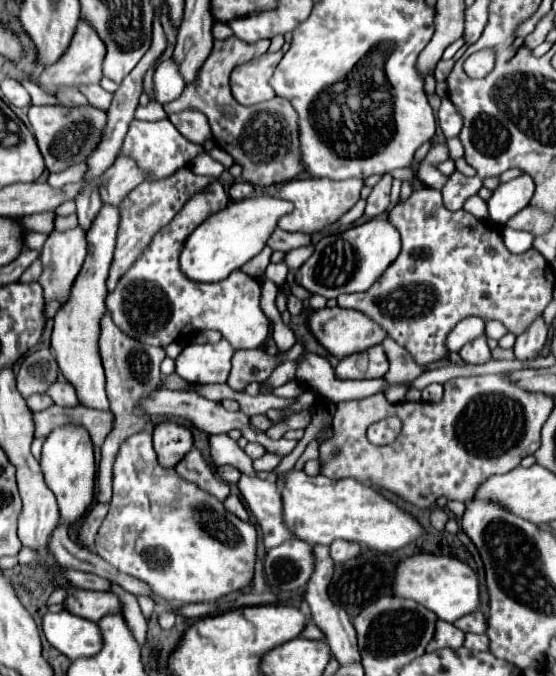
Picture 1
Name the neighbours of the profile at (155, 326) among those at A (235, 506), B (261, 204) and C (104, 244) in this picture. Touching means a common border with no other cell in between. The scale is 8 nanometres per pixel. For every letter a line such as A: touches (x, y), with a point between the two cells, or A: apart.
A: apart
B: touches (182, 249)
C: touches (105, 300)

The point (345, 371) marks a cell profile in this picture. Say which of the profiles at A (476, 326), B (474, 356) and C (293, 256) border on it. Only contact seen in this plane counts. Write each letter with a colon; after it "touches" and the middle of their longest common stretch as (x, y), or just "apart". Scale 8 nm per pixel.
A: apart
B: apart
C: apart

